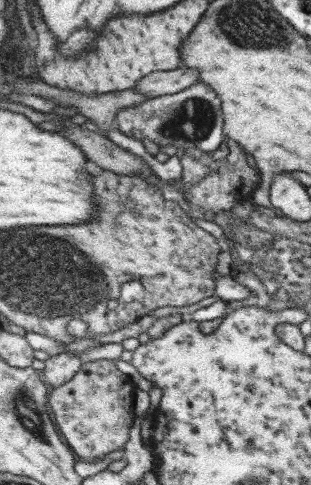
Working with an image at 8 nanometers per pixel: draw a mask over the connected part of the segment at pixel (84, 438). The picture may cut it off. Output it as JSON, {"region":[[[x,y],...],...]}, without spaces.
{"region":[[[105,359],[83,364],[79,373],[71,381],[53,388],[49,401],[53,406],[54,420],[57,421],[58,428],[61,429],[61,433],[69,442],[69,445],[72,445],[79,460],[93,463],[102,459],[105,455],[113,453],[113,451],[127,448],[132,425],[136,418],[135,391],[136,382],[134,379],[123,373],[117,367],[116,361]]]}

